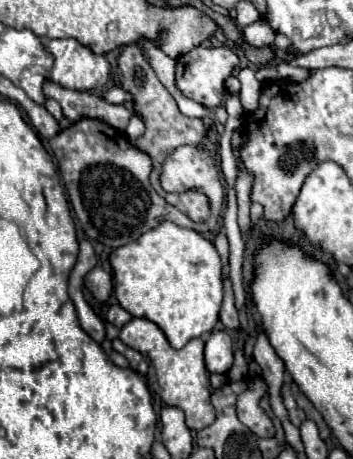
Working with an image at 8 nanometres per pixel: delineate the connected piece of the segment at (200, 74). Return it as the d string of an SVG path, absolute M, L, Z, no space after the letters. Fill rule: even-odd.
M196 47L194 51L182 55L176 61L176 85L186 97L202 103L208 109L214 109L218 105L222 105L224 95L226 95L224 81L232 75L232 71L236 67L238 67L238 57L232 49L228 49L228 47Z

